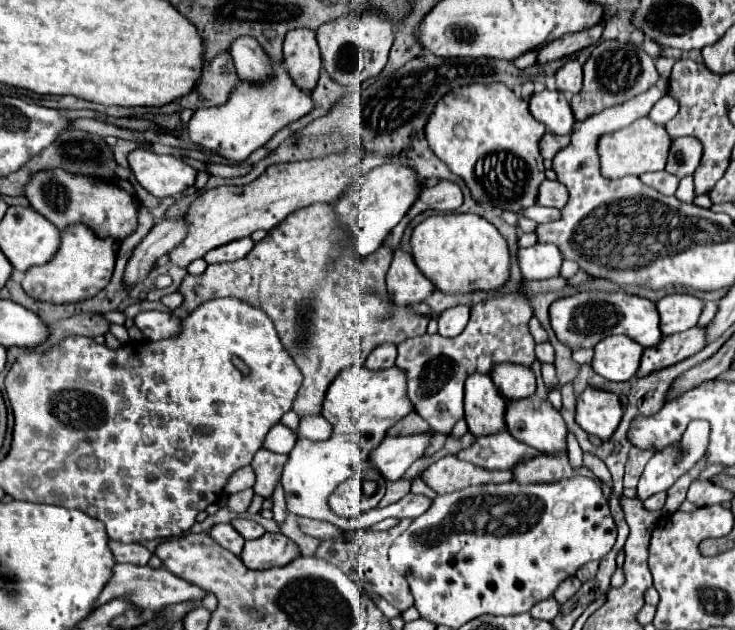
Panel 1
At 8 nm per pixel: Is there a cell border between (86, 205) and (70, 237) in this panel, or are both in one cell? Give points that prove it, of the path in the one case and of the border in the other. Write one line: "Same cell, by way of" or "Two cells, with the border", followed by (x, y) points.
Two cells, with the border (60, 231), (63, 231), (71, 224), (86, 224), (97, 236), (101, 238), (111, 237), (116, 240), (118, 245)

